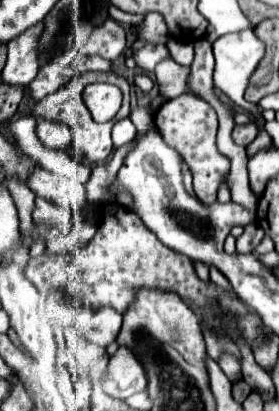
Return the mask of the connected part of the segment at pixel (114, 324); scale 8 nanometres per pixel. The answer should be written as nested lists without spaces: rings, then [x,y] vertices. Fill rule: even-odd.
[[[103,306],[93,314],[91,328],[95,334],[95,342],[101,346],[109,346],[117,340],[117,334],[121,330],[121,314],[117,310],[111,310],[111,306]]]

